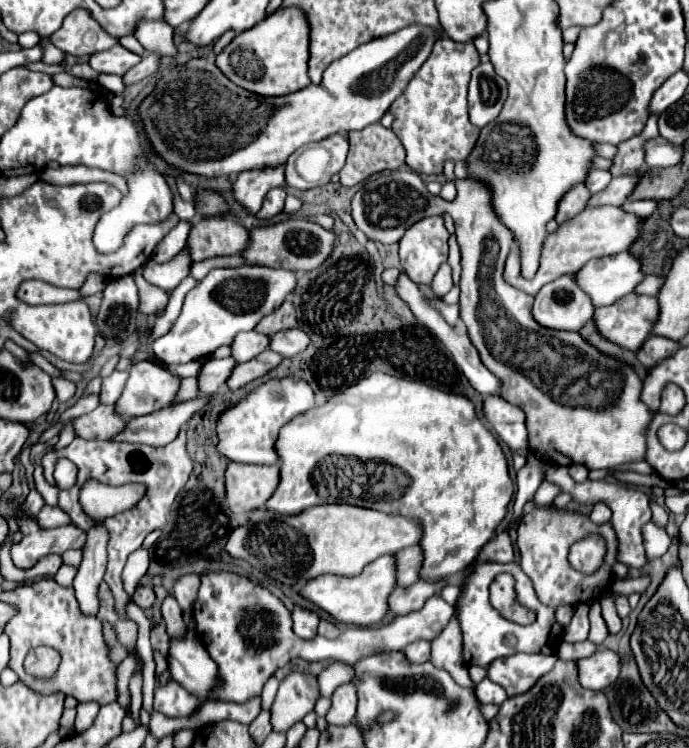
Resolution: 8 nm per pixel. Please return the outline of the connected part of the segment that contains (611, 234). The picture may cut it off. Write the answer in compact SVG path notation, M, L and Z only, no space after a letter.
M603 206L603 208L585 208L579 212L579 216L567 220L567 224L561 224L553 234L547 234L543 248L541 248L541 258L539 258L539 270L537 274L527 280L521 276L521 254L519 254L519 244L513 242L511 252L505 262L505 272L503 280L515 288L521 288L523 292L535 296L541 286L553 282L559 276L565 274L575 274L579 268L583 268L591 258L603 258L611 254L619 254L629 250L633 240L639 236L639 224L643 220L637 218L635 214L627 214L617 206Z

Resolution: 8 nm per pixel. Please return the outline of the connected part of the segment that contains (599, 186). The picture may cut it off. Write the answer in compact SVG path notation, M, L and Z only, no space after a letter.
M591 170L585 178L585 186L591 194L595 194L595 192L601 192L609 184L609 180L611 180L611 174L607 170Z

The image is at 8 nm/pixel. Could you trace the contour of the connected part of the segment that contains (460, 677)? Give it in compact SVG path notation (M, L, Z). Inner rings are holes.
M453 616L447 628L431 642L431 658L435 666L447 670L461 686L475 686L467 674L467 666L461 658L461 636L459 636L459 622Z

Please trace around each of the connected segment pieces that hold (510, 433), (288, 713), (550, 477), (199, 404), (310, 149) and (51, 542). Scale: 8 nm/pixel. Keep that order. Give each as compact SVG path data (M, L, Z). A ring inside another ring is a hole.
M485 396L483 414L493 426L497 438L511 450L527 448L527 428L521 408L515 408L501 396Z
M305 672L287 674L277 690L275 702L271 706L271 726L275 732L287 732L295 722L301 722L309 712L313 712L319 698L317 678Z
M551 466L547 470L547 482L559 486L563 492L569 492L573 502L577 502L579 506L593 506L597 502L603 502L605 506L609 506L611 512L613 512L611 526L613 526L617 542L619 542L617 562L623 562L629 568L643 568L647 564L641 528L651 520L651 508L649 508L649 498L645 496L645 492L629 488L625 484L607 482L607 480L593 481L588 479L581 484L577 484L577 482L571 480L571 476L567 474L567 468L563 468L563 466Z
M189 400L175 406L167 406L159 412L139 416L127 422L127 428L111 438L111 442L131 442L147 446L165 446L175 440L179 428L207 404L207 400Z
M335 134L321 142L299 148L285 164L287 186L297 190L311 190L327 184L331 176L343 168L347 148L349 144L345 134Z
M21 520L19 528L23 540L11 548L11 556L17 568L31 568L47 554L63 554L69 548L81 548L85 532L75 526L59 526L51 530L41 530L37 520Z

